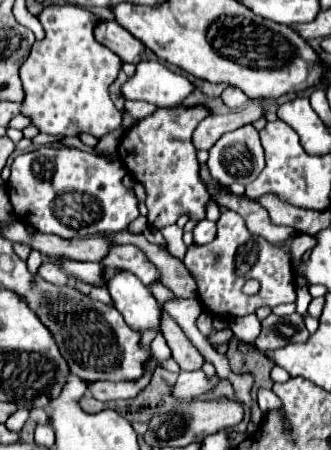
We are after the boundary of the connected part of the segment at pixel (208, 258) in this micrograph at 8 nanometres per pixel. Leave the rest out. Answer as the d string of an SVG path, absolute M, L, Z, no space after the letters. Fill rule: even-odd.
M225 211L217 221L217 237L207 245L191 245L185 255L185 267L193 271L193 277L197 281L197 297L203 303L203 307L211 315L223 315L227 319L243 317L249 313L255 313L257 307L277 307L283 303L295 301L295 275L291 269L291 255L283 245L273 245L267 239L249 233L245 227L245 221L235 211ZM247 279L257 279L261 283L261 291L253 297L247 297L241 287Z

